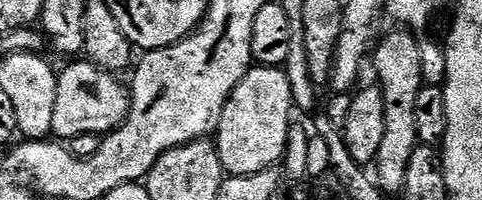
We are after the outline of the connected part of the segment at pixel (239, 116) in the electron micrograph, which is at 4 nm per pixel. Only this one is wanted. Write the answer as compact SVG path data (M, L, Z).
M253 66L233 90L217 133L219 157L227 176L248 176L266 168L274 168L287 150L287 135L293 123L293 105L289 78L282 67Z

